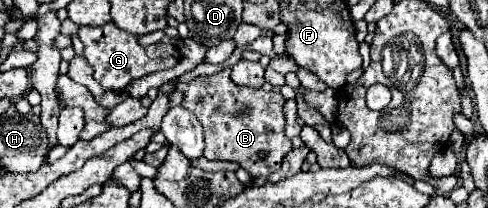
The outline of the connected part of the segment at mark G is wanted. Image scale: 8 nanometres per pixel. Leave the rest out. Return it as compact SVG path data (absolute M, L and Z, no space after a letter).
M109 22L105 26L79 26L77 36L85 46L83 54L93 68L93 78L97 82L101 82L103 90L125 90L125 86L131 80L137 80L137 78L147 76L157 70L173 68L181 58L179 48L173 48L171 44L159 42L159 44L151 44L147 48L139 46L137 36L121 32L113 22Z

